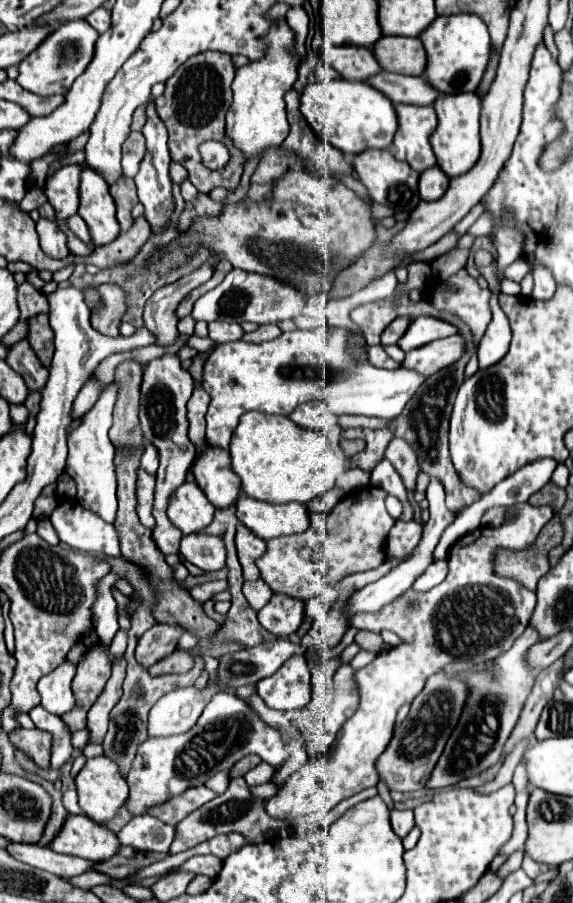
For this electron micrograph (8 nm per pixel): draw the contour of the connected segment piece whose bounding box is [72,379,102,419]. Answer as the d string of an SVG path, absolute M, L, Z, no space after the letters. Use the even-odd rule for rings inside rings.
M92 379L88 381L88 385L84 385L84 389L80 391L80 397L76 397L76 405L74 405L74 411L72 411L74 419L84 415L96 403L96 397L100 395L100 389L102 389L102 385L92 381Z

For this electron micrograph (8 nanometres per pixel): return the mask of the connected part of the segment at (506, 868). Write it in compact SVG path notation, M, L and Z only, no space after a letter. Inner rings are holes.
M522 849L520 851L516 851L516 853L512 853L510 855L510 859L500 867L500 871L498 871L498 875L502 875L502 877L506 877L510 871L514 871L514 869L518 869L520 867L520 861L522 861Z

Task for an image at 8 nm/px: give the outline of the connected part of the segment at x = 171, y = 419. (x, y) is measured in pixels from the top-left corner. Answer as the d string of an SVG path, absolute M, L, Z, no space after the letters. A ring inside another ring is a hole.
M162 355L158 359L152 359L150 365L144 369L144 381L142 381L142 401L140 401L140 421L144 427L144 439L150 441L158 453L160 453L160 467L156 473L156 493L154 493L154 519L156 525L152 529L152 539L156 547L164 553L178 553L180 549L180 529L176 529L166 515L170 495L186 481L186 471L192 465L196 457L194 445L188 441L188 409L186 403L192 395L194 381L188 371L180 367L180 361L176 355Z

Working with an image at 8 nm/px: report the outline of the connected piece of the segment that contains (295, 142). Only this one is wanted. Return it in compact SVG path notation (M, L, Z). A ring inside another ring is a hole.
M291 89L284 96L287 117L290 121L290 133L282 145L286 149L294 151L296 155L308 159L310 165L326 177L352 173L352 165L346 163L344 155L338 149L332 149L332 145L328 145L326 141L320 141L320 137L316 137L316 133L312 133L310 125L306 123L302 113L300 113L299 98L300 93L294 89Z

